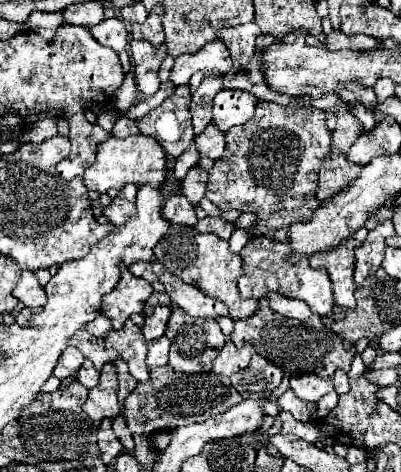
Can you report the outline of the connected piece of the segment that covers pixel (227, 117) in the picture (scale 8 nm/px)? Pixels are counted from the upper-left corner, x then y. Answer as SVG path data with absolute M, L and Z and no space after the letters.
M222 89L214 97L212 125L216 125L218 131L226 133L230 127L246 123L254 115L254 103L256 101L258 101L258 97L254 97L248 91Z

